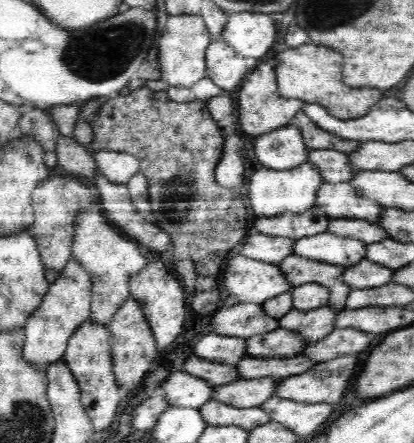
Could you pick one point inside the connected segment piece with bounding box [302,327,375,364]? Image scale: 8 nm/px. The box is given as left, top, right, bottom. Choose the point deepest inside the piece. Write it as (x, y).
(341, 341)

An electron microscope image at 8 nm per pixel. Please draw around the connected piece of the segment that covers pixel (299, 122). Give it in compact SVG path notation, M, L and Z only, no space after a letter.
M302 111L296 118L294 118L293 126L298 126L303 132L305 144L311 150L326 149L344 151L345 153L352 153L363 144L362 141L344 140L342 137L321 130L312 119L310 119Z

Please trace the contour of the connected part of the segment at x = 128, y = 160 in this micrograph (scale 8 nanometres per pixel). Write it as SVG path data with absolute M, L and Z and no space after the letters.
M99 151L92 154L99 170L108 181L114 184L126 185L135 174L140 172L138 158L124 152Z

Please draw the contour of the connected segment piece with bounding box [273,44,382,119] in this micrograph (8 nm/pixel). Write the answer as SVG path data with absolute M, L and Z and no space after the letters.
M304 44L298 48L282 48L274 57L276 84L284 98L298 98L307 103L321 104L331 116L340 119L354 119L365 116L382 98L378 88L349 87L341 76L342 56L326 46Z

